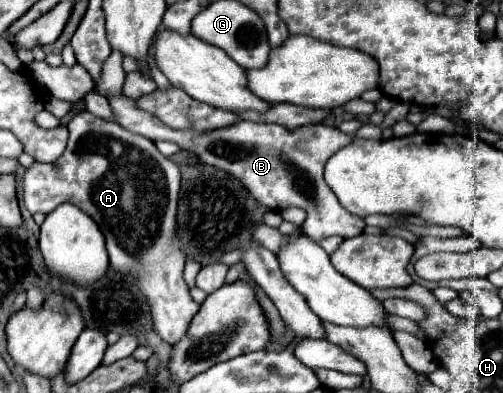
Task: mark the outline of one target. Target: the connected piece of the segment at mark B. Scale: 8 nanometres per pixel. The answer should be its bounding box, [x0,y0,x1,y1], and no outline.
[108,94,364,242]

